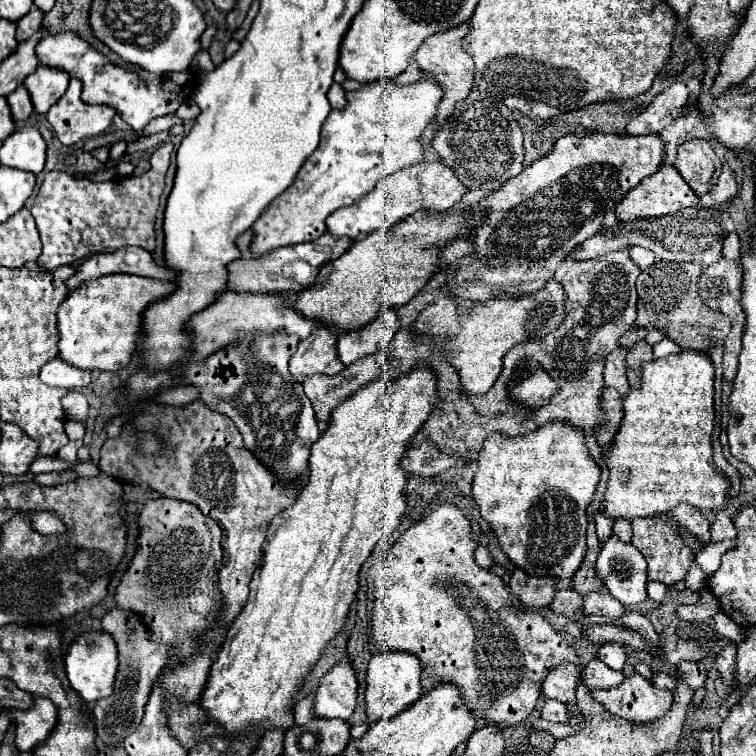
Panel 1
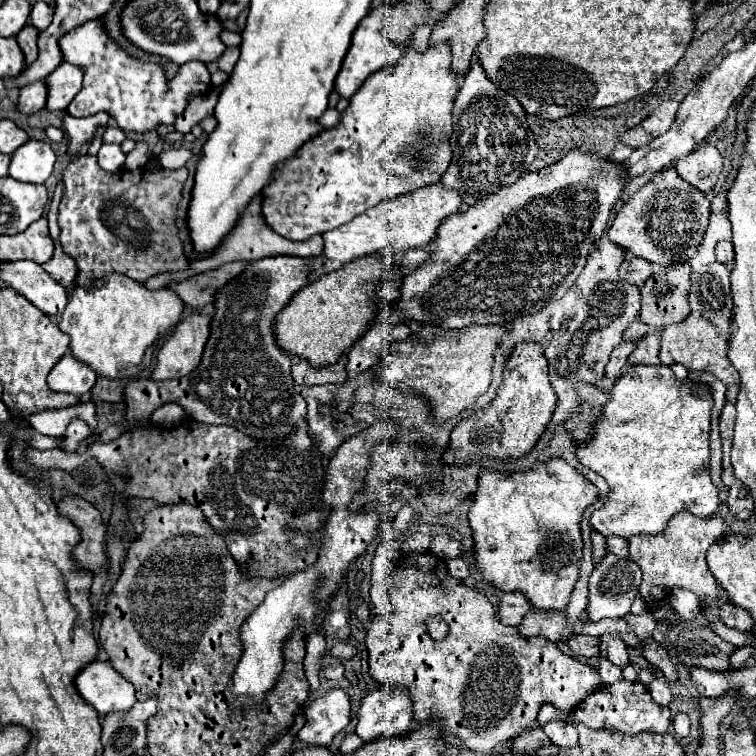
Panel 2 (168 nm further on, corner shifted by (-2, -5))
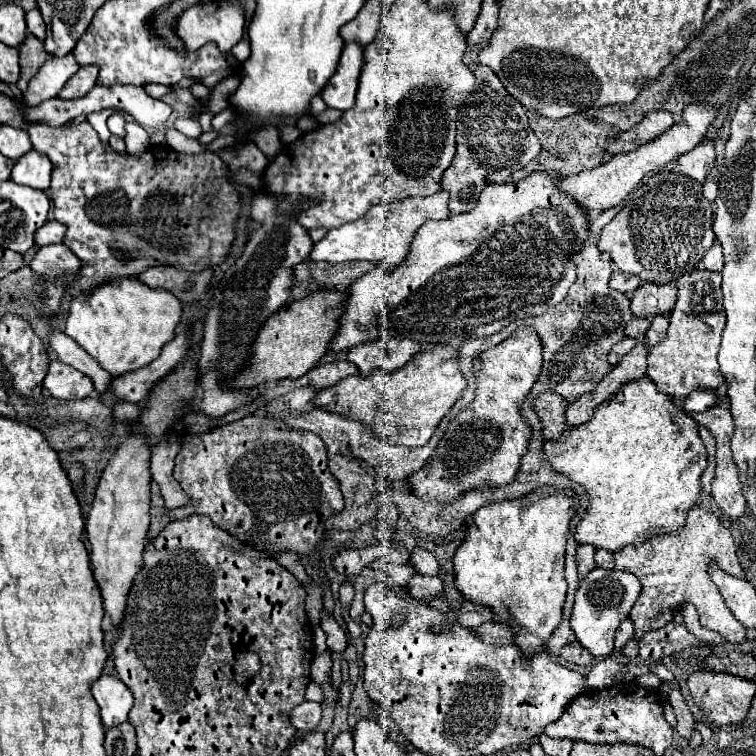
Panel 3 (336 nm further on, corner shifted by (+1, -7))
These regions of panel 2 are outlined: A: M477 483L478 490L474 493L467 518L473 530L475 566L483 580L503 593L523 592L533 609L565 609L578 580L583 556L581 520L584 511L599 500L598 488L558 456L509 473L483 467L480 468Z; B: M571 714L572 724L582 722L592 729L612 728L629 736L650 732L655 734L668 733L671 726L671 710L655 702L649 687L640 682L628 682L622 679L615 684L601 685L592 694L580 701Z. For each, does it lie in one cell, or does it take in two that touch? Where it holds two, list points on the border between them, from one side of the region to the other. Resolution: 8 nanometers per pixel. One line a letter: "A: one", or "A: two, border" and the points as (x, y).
A: one
B: one

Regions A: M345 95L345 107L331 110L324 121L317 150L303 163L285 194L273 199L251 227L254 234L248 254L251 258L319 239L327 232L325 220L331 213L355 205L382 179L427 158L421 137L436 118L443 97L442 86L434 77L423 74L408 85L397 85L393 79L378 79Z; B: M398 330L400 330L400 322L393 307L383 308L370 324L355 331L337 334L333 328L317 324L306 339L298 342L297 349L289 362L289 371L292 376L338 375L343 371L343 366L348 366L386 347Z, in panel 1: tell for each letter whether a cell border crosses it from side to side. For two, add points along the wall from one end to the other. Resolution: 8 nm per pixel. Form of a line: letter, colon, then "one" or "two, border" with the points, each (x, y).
A: one
B: two, border (337, 334), (336, 354), (343, 365)

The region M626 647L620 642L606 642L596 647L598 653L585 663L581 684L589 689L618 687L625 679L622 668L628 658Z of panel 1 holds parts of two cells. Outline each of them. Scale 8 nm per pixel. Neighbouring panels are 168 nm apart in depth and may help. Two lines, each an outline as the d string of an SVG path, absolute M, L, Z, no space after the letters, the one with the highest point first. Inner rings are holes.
M606 642L599 647L596 647L595 657L605 663L610 669L614 671L622 671L624 665L627 663L627 646L620 642Z
M595 656L589 662L586 661L584 671L581 674L581 684L589 689L618 687L625 679L623 671L610 669Z

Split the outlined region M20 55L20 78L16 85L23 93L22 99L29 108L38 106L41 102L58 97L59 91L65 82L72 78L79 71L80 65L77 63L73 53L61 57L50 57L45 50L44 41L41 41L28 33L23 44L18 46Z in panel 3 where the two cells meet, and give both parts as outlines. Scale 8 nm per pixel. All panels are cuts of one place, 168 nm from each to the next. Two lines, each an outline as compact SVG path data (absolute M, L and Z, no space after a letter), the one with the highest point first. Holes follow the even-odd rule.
M28 33L23 44L18 46L20 55L20 78L16 85L22 93L25 93L29 79L37 74L41 65L50 57L49 53L45 50L44 41L41 41Z
M73 53L61 57L48 57L41 65L37 74L29 79L29 85L22 99L29 108L38 106L41 102L58 97L65 82L79 71Z

